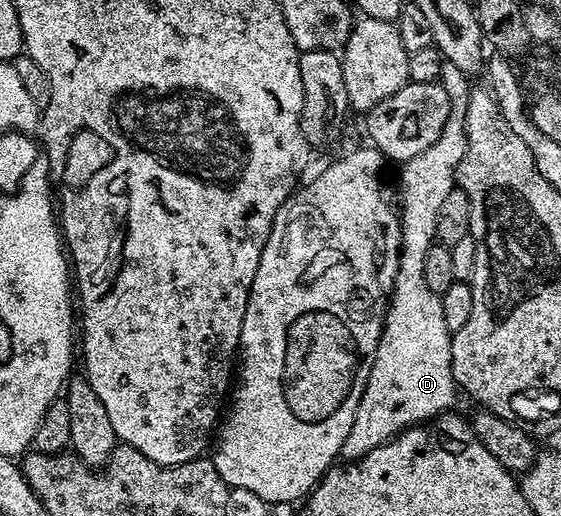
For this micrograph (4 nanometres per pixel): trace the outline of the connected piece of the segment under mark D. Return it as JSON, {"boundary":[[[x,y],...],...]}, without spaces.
{"boundary":[[[443,61],[440,84],[444,91],[448,91],[450,100],[448,123],[444,123],[444,131],[440,131],[440,139],[436,139],[432,147],[401,166],[402,178],[396,189],[400,194],[402,262],[398,264],[394,290],[390,292],[390,303],[386,306],[386,319],[376,347],[374,366],[372,371],[368,371],[364,395],[360,399],[360,407],[356,407],[356,419],[352,419],[352,431],[348,431],[348,439],[344,439],[341,456],[346,459],[362,457],[405,429],[431,421],[433,417],[455,408],[452,335],[448,331],[448,323],[444,323],[442,298],[430,290],[424,279],[424,255],[428,255],[436,241],[436,211],[440,211],[440,203],[444,203],[448,191],[456,188],[456,174],[464,148],[468,95],[472,88],[470,81],[471,78],[460,71],[460,67]]]}

